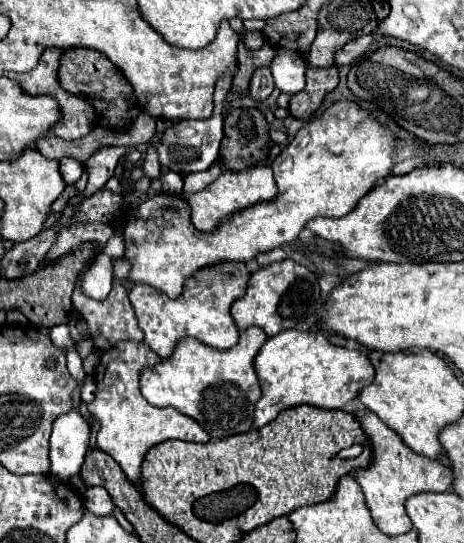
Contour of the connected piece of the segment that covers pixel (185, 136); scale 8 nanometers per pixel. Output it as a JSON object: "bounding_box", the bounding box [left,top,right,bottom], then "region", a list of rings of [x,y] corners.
{"bounding_box":[151,73,233,173],"region":[[[225,73],[219,77],[217,85],[215,85],[215,111],[209,119],[205,121],[181,121],[173,127],[169,127],[161,137],[155,135],[151,139],[151,143],[155,145],[157,153],[159,153],[159,161],[161,167],[177,171],[177,173],[195,173],[195,171],[205,171],[213,165],[213,161],[219,157],[219,147],[221,147],[221,139],[223,139],[223,99],[229,93],[233,85],[233,75]]]}

